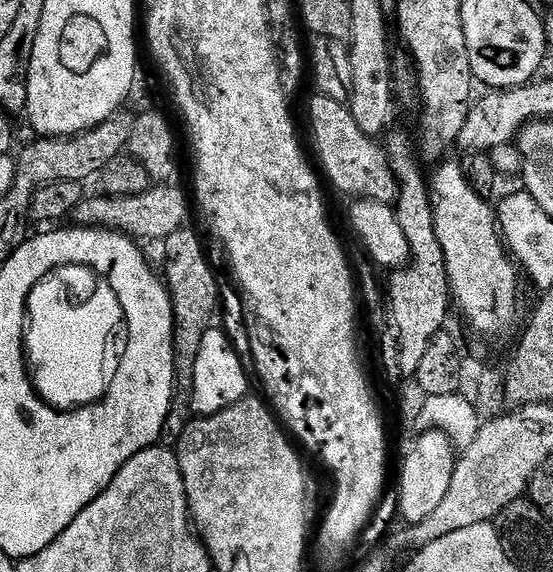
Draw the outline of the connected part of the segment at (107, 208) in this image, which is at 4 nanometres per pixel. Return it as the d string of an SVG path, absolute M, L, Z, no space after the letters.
M170 183L153 186L145 194L136 196L99 196L88 195L75 208L73 220L81 228L107 228L111 232L120 232L130 236L136 242L157 240L163 242L174 231L188 223L187 196L179 188L171 188Z

